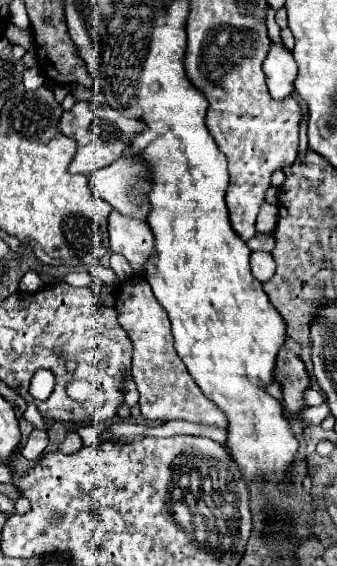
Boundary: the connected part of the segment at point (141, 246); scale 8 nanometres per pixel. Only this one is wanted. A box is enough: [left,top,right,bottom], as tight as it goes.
[108,210,156,272]

